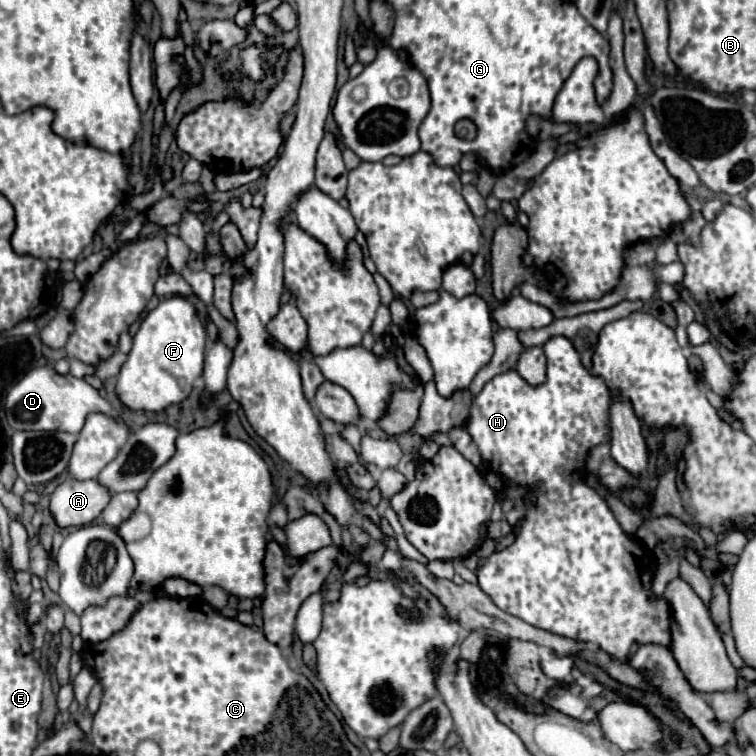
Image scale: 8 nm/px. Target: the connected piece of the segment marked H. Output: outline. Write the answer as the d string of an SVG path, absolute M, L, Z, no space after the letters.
M551 337L543 349L547 355L545 383L533 387L515 369L499 373L473 399L465 421L465 429L481 457L499 465L501 475L509 483L531 487L531 493L525 499L527 511L515 531L515 541L501 553L487 557L485 565L477 571L479 587L499 609L525 623L573 641L593 643L621 661L627 659L633 643L659 643L671 647L669 603L663 597L653 597L651 591L653 573L657 569L655 555L649 555L649 551L645 555L641 541L637 543L635 537L629 537L621 529L607 501L579 479L591 445L601 445L607 437L609 387L601 377L583 367L579 353L567 337Z

